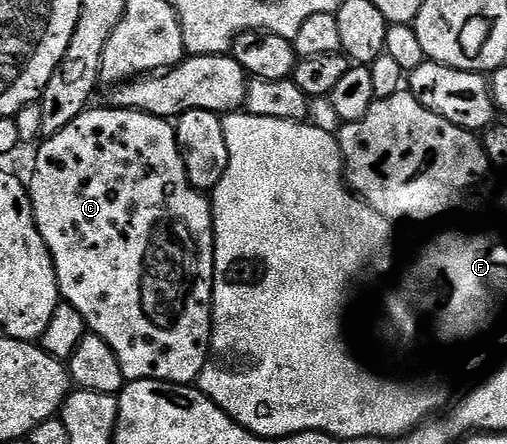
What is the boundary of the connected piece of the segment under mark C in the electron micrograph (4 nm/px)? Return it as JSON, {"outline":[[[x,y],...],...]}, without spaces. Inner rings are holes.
{"outline":[[[103,106],[89,107],[78,118],[74,118],[74,122],[70,122],[70,126],[66,126],[58,134],[47,137],[43,141],[44,145],[36,152],[36,165],[32,168],[32,184],[27,185],[28,195],[32,198],[32,217],[36,219],[38,230],[42,234],[42,238],[46,242],[46,246],[52,255],[54,262],[54,270],[58,278],[58,286],[60,287],[60,295],[63,303],[74,306],[74,310],[78,310],[78,314],[82,314],[82,318],[86,322],[88,332],[91,335],[102,338],[106,342],[106,346],[110,346],[110,350],[114,350],[114,354],[118,358],[118,362],[122,366],[122,374],[125,381],[133,380],[166,380],[174,384],[191,385],[193,382],[199,381],[200,371],[204,369],[205,364],[210,360],[210,345],[212,342],[212,283],[214,282],[214,238],[212,237],[212,206],[209,197],[205,193],[199,192],[197,188],[192,187],[192,183],[186,178],[186,166],[182,166],[182,154],[178,150],[178,142],[176,141],[176,129],[165,117],[151,116],[145,112],[131,112],[130,110],[122,110],[121,108],[105,108]]]}

